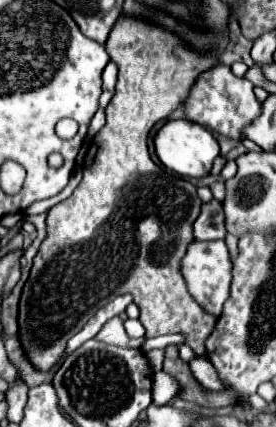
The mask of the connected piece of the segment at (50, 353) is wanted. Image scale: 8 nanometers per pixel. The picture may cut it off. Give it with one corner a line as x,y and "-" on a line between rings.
125,16
115,22
105,48
111,60
119,66
117,88
109,106
105,108
107,124
93,138
93,150
89,150
85,158
81,184
67,200
59,202
47,212
47,238
33,260
31,274
19,302
19,342
23,354
39,372
47,372
61,358
67,340
77,334
83,324
109,302
111,296
125,292
129,292
133,302
139,306
139,320
147,330
147,338
161,334
183,334
185,344
197,356
205,356
203,342
217,322
215,316
205,312
195,298
189,296
181,274
181,260
193,242
193,222
201,212
201,198
189,180
181,176
163,176
163,168
151,160
147,144
151,128
161,122
161,118
169,118
183,104
195,78
203,70
211,68
215,58
187,50
173,34

